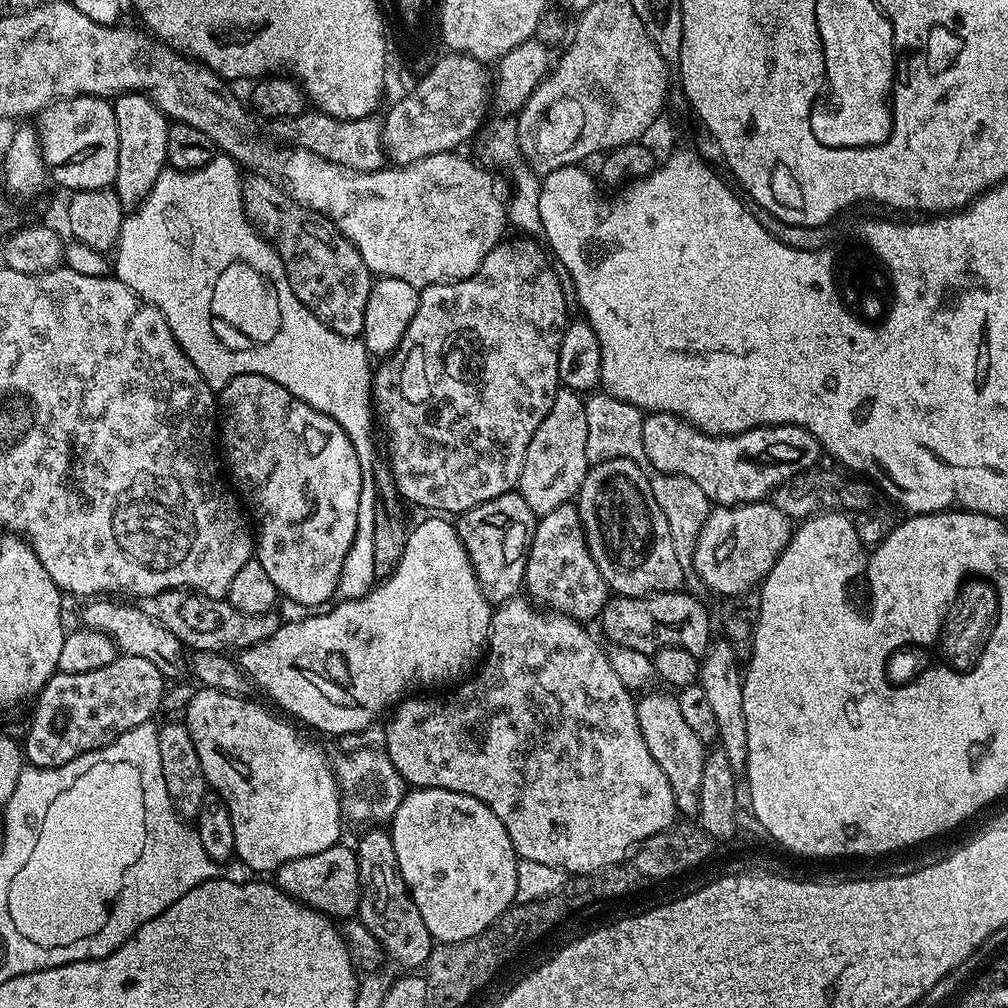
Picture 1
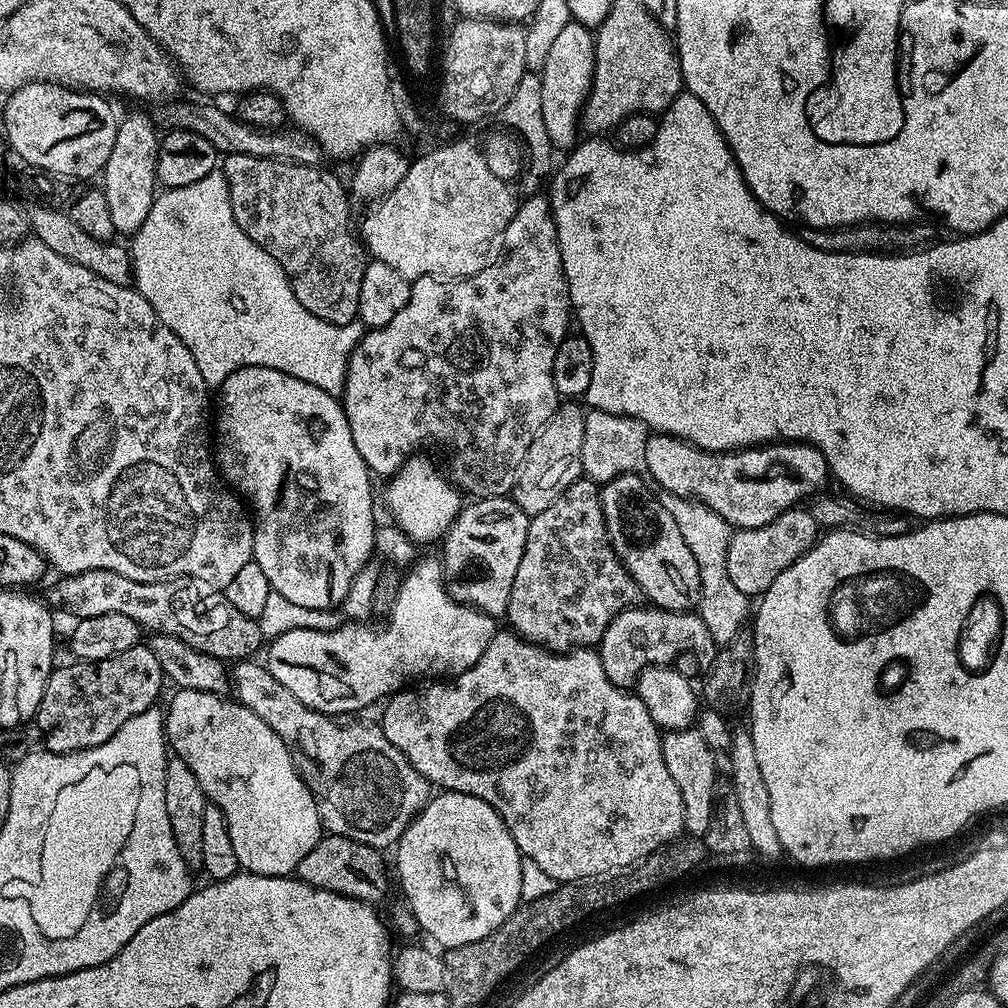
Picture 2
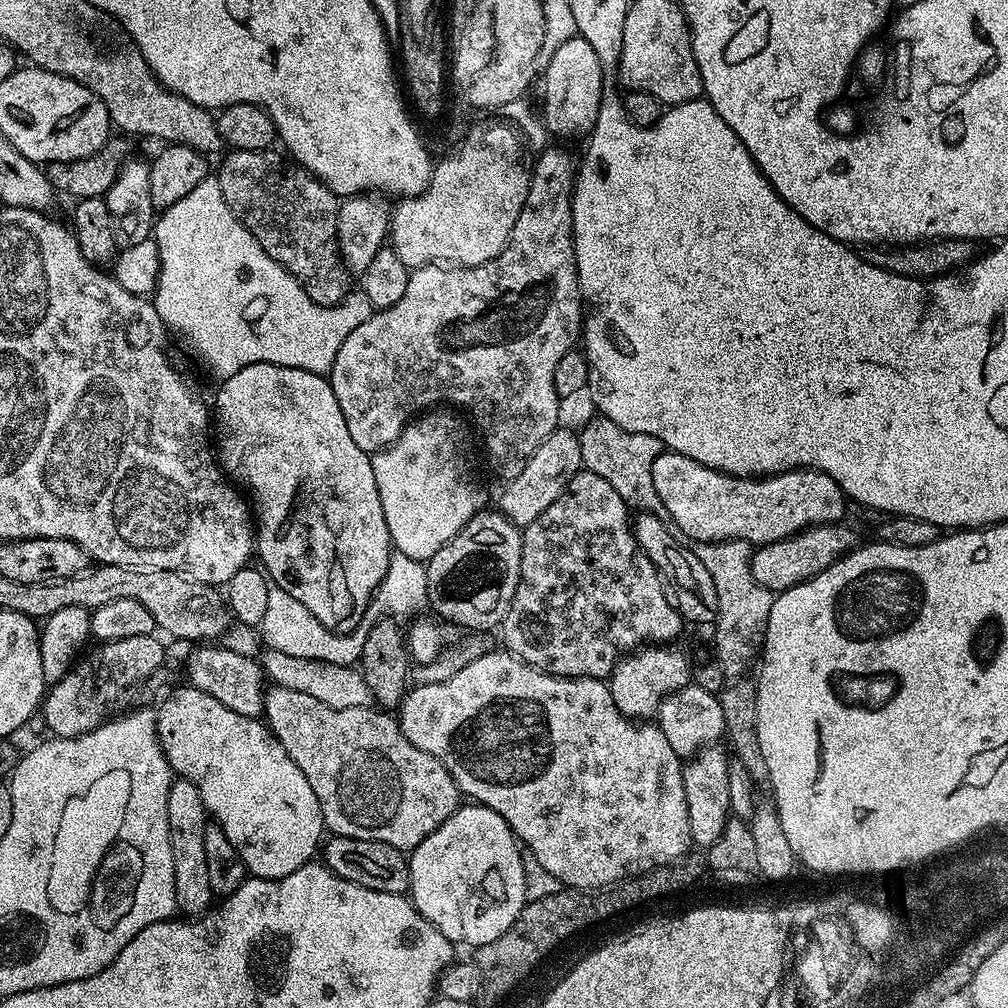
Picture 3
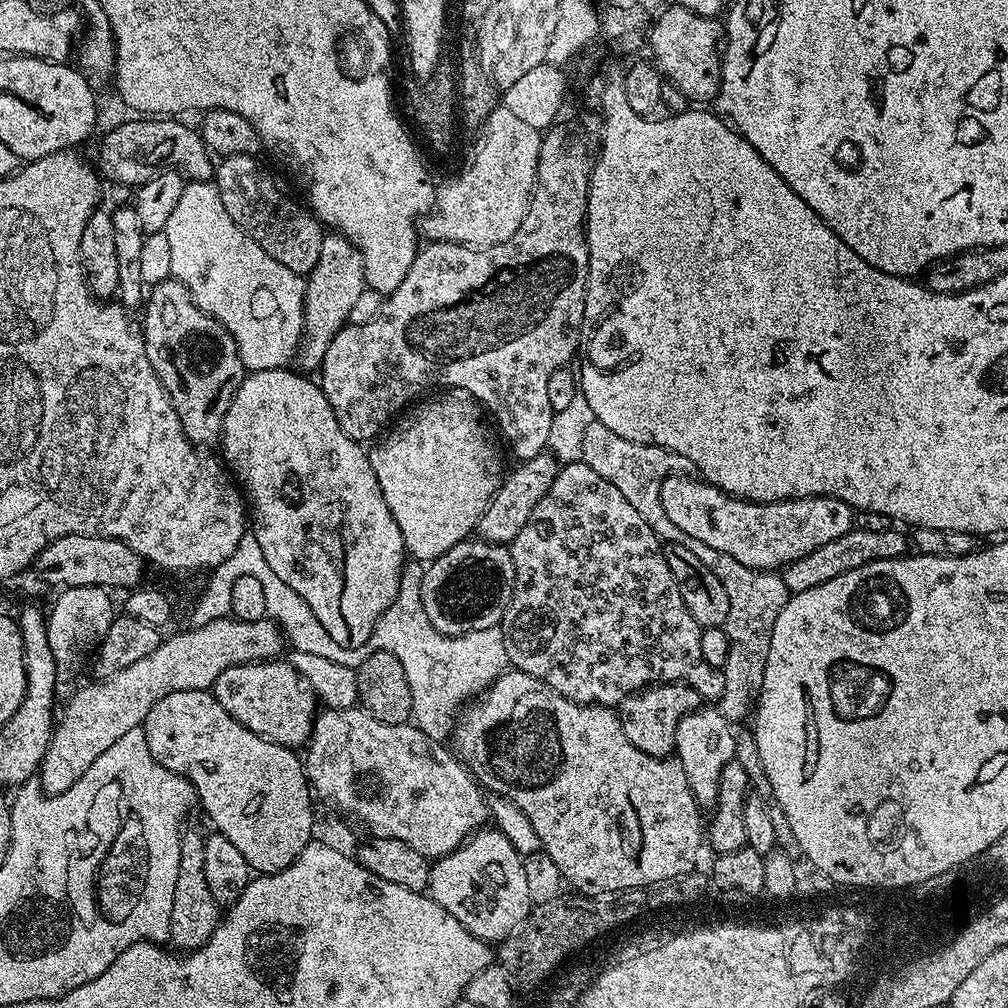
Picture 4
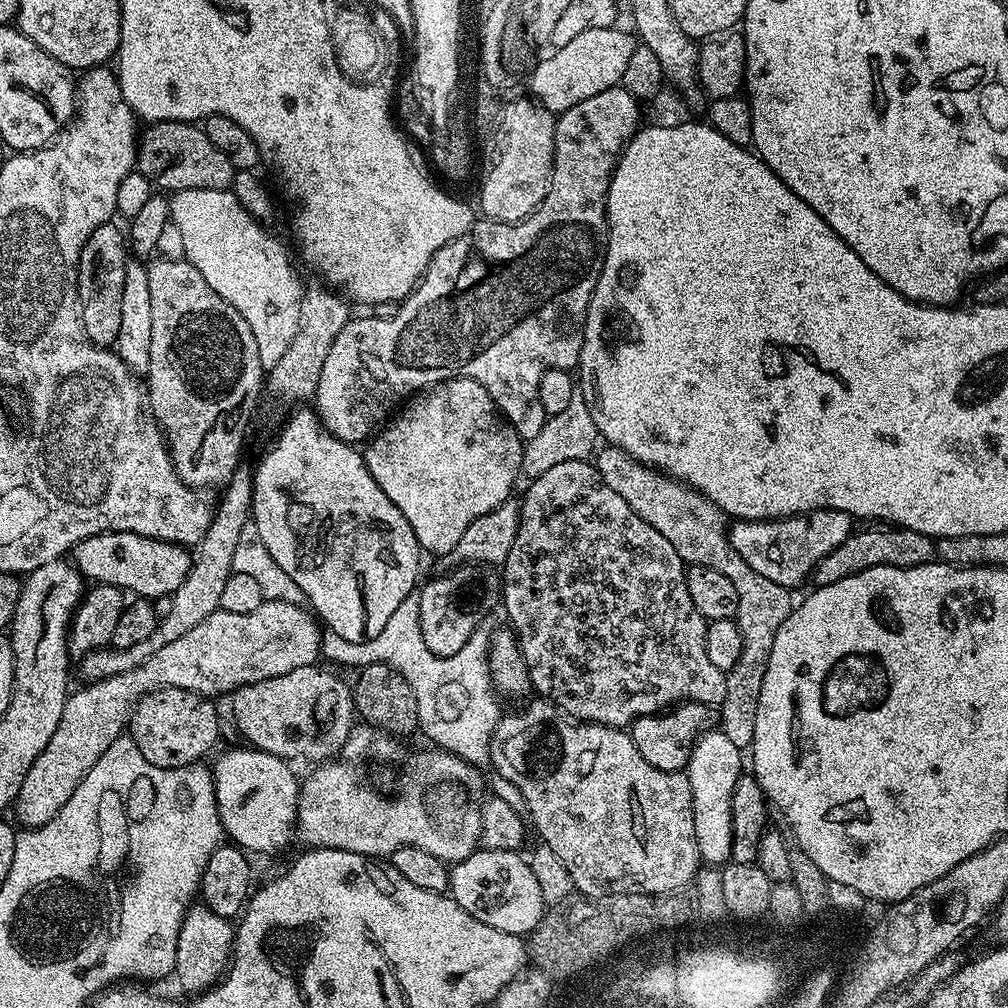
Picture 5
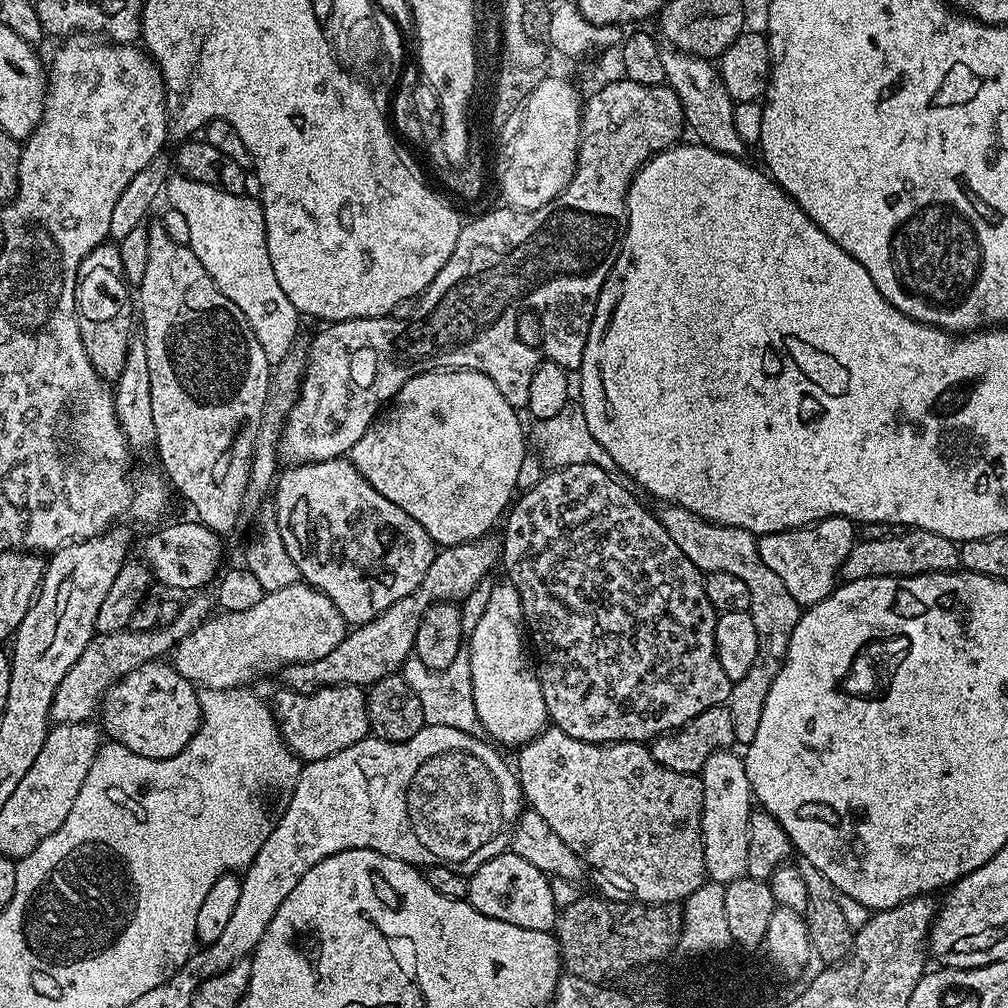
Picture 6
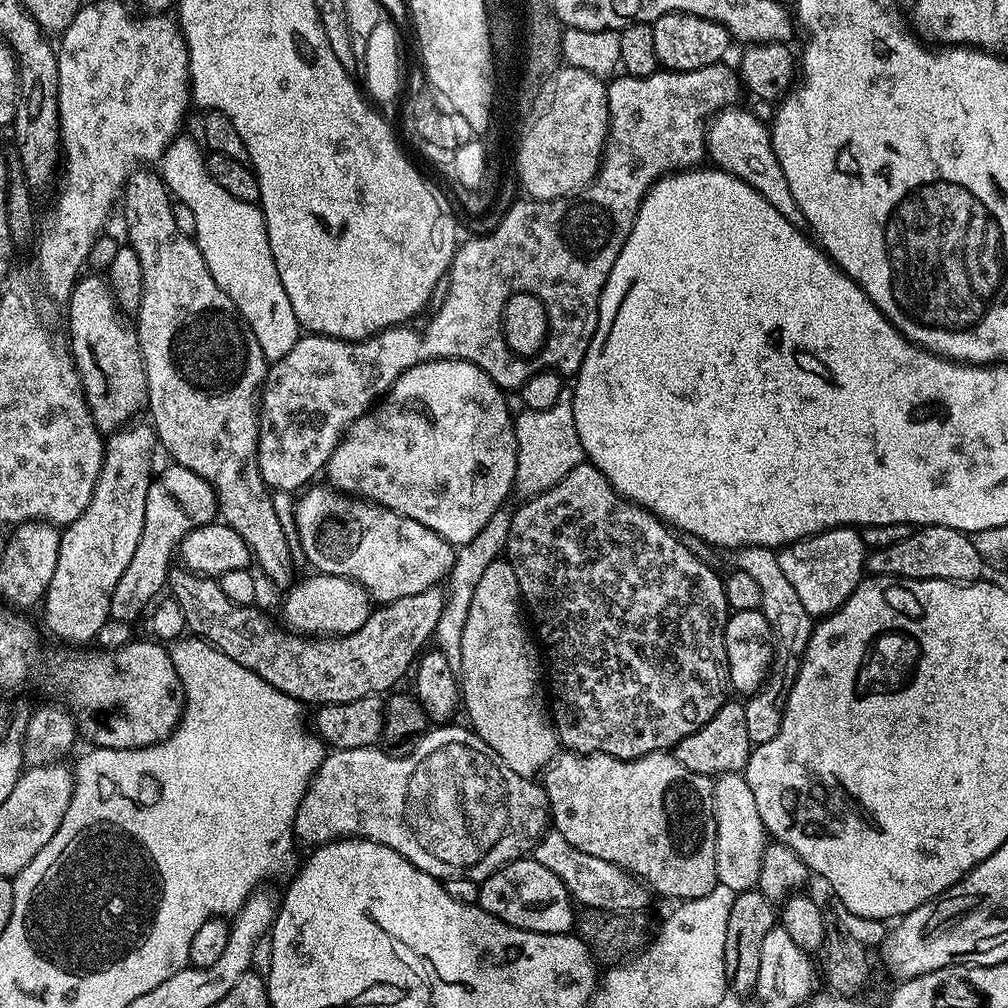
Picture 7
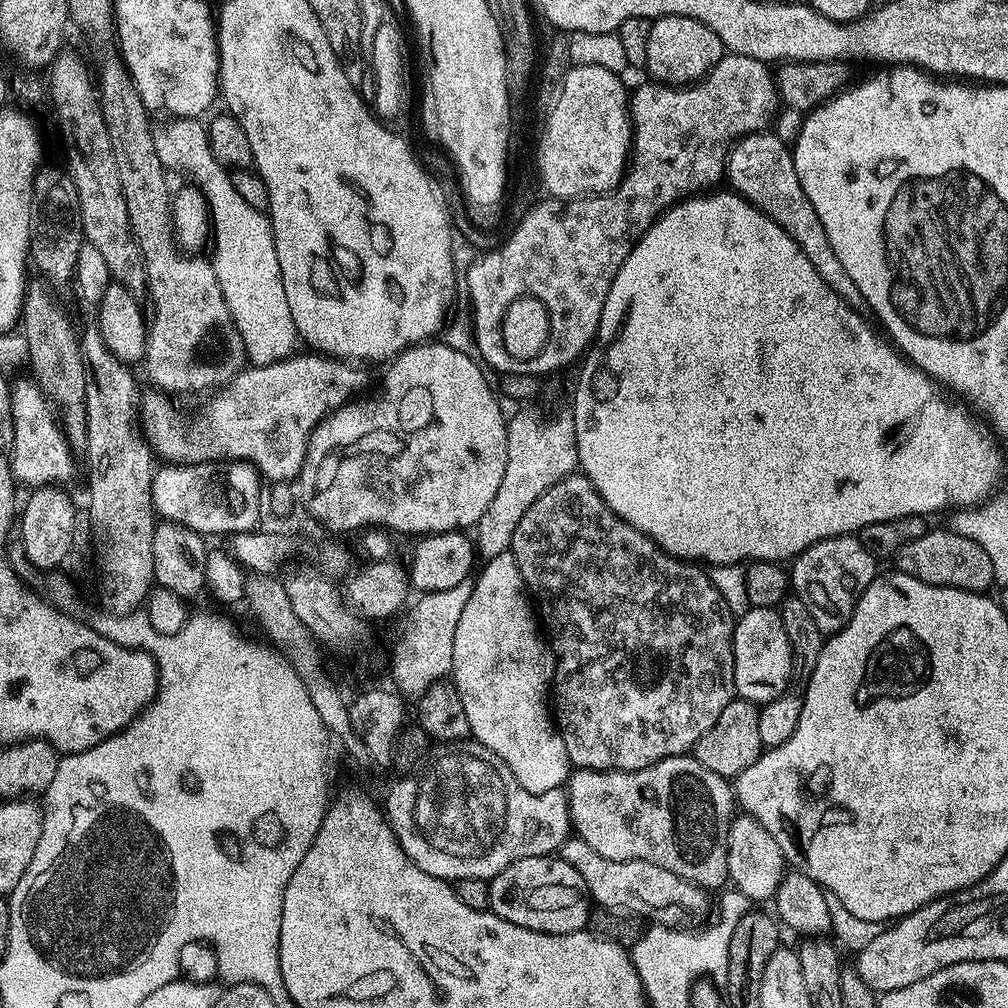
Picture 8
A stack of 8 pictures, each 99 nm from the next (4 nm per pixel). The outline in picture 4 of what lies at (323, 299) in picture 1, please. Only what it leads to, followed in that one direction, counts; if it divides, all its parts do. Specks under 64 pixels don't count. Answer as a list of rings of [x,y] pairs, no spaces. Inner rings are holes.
[[[225,156],[215,165],[214,183],[222,198],[222,206],[226,206],[226,214],[234,218],[245,236],[254,238],[274,262],[297,272],[302,278],[307,277],[318,262],[325,229],[303,203],[295,204],[290,197],[284,196],[275,178],[260,162],[255,156]]]

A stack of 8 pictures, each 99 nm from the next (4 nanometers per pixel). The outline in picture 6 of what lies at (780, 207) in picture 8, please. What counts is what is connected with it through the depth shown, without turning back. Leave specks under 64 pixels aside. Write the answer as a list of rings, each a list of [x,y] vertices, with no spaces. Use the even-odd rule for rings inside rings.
[[[671,46],[661,47],[662,70],[667,87],[678,94],[678,102],[684,111],[684,122],[687,131],[693,132],[699,143],[707,148],[718,150],[727,156],[743,157],[744,140],[736,129],[736,112],[734,101],[720,78],[717,65],[703,56],[691,56],[688,52],[680,52]]]

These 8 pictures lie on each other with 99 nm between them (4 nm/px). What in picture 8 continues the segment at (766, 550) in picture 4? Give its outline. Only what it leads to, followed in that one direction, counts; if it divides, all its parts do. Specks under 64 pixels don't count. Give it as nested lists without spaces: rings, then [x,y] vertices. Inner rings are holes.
[[[859,535],[831,536],[811,544],[790,564],[790,584],[795,595],[810,610],[810,618],[822,634],[831,634],[846,626],[854,614],[861,594],[878,575],[877,557],[860,540]]]

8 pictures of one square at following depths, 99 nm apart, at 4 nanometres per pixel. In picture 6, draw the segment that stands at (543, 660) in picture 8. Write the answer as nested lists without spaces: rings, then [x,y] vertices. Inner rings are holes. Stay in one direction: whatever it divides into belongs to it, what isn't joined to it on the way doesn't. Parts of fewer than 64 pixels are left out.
[[[507,582],[494,584],[490,602],[487,603],[482,618],[467,637],[466,655],[474,682],[474,708],[478,710],[483,731],[488,731],[487,735],[497,745],[529,744],[539,732],[549,727],[546,698],[542,698],[540,677],[526,647],[522,598],[518,598],[518,590],[514,585]]]

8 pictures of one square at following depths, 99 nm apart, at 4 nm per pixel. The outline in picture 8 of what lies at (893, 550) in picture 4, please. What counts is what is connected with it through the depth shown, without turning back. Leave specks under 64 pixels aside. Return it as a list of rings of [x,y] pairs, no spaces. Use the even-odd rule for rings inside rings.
[[[944,526],[934,529],[933,532],[932,529],[926,530],[922,538],[906,542],[899,550],[898,559],[900,559],[899,571],[934,586],[987,593],[988,587],[993,587],[994,584],[994,566],[990,566],[986,550],[982,550],[978,542]]]

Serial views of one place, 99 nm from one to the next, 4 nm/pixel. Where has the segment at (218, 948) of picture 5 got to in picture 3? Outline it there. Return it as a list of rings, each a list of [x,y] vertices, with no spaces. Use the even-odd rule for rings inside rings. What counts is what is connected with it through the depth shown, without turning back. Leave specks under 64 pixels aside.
[[[173,779],[170,794],[164,797],[164,819],[168,822],[172,855],[172,898],[175,907],[179,911],[181,908],[185,917],[202,916],[214,904],[206,867],[206,826],[210,817],[202,802],[202,794],[194,782]]]

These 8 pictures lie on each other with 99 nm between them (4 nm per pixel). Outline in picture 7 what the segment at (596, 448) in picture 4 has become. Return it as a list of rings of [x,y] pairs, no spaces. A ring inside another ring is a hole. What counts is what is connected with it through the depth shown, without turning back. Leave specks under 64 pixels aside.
[[[744,547],[735,549],[735,571],[750,574],[754,582],[758,582],[758,590],[762,590],[762,611],[766,622],[770,622],[772,631],[772,666],[757,692],[751,693],[743,701],[746,710],[746,730],[750,733],[753,746],[770,742],[774,734],[778,734],[778,726],[782,726],[784,703],[788,700],[788,691],[794,686],[798,670],[804,661],[806,646],[812,637],[814,618],[802,606],[794,586],[790,586],[786,574],[782,574],[782,566],[778,566],[778,558],[773,549],[766,547]]]

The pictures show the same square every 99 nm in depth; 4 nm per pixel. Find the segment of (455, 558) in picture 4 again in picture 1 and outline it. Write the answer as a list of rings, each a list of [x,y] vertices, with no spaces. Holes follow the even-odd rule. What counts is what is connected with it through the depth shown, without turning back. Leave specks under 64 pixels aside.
[[[513,490],[490,502],[474,506],[463,513],[455,521],[455,525],[456,533],[464,543],[466,554],[472,563],[478,586],[489,604],[499,606],[517,599],[524,586],[528,545],[532,539],[532,531],[536,528],[530,506],[526,506],[519,491]]]

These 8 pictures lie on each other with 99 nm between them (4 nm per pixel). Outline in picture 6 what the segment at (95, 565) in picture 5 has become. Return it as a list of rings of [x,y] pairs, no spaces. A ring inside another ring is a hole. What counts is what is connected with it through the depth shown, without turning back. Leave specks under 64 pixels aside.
[[[192,518],[182,521],[181,524],[167,524],[160,526],[165,528],[157,527],[152,530],[157,532],[150,533],[144,540],[142,560],[148,565],[153,581],[157,585],[165,584],[168,588],[177,588],[183,594],[203,589],[208,586],[204,584],[210,583],[212,579],[213,583],[221,571],[220,559],[224,556],[218,533]]]

